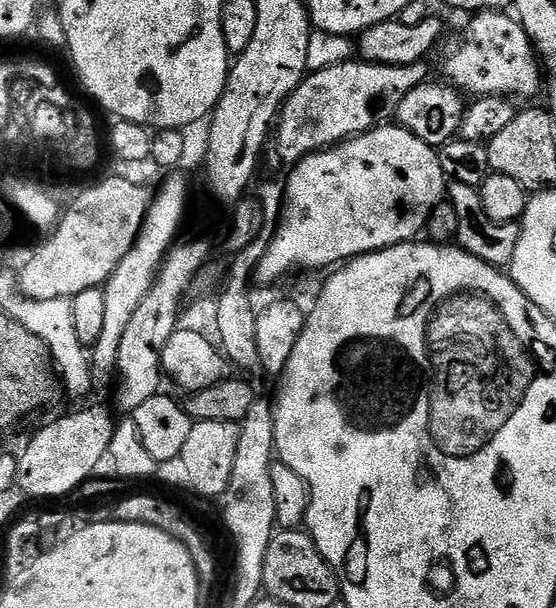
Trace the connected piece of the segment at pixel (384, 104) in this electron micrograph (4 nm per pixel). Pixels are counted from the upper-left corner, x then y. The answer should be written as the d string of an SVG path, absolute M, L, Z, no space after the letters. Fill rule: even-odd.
M351 61L307 74L302 84L287 97L282 105L276 120L276 130L272 135L272 151L274 147L275 153L287 165L293 165L314 151L325 151L327 147L333 147L344 139L353 139L356 135L362 135L374 127L385 124L389 120L386 118L389 115L391 118L397 112L400 101L404 101L404 97L412 93L412 89L416 89L421 83L431 78L426 66L425 62L412 65L380 65L365 61Z

